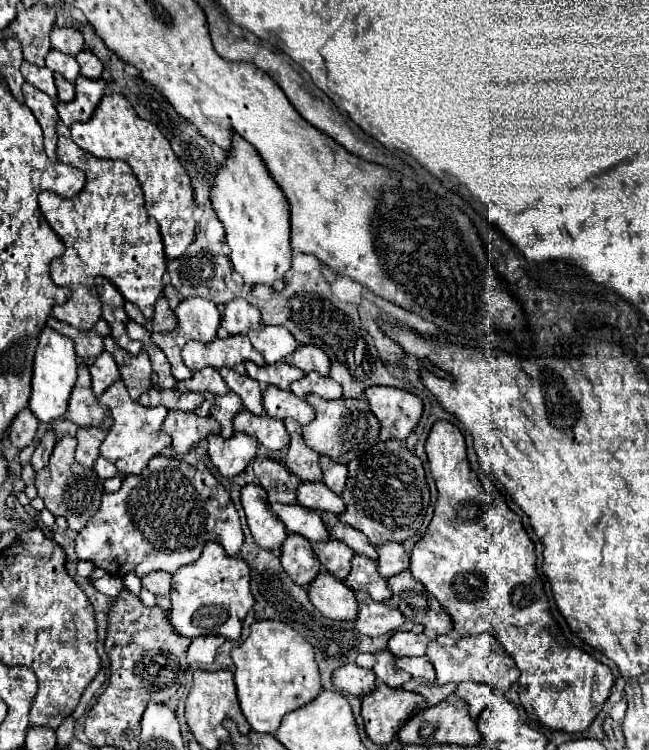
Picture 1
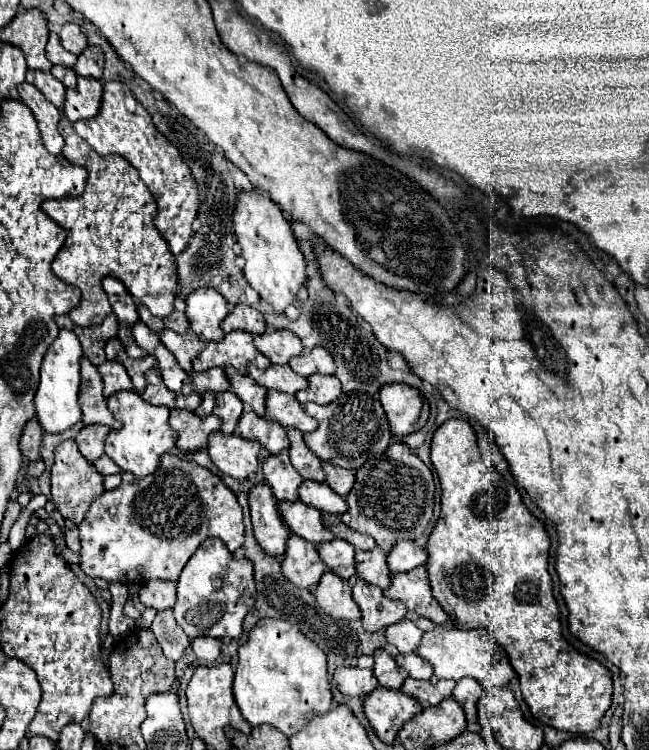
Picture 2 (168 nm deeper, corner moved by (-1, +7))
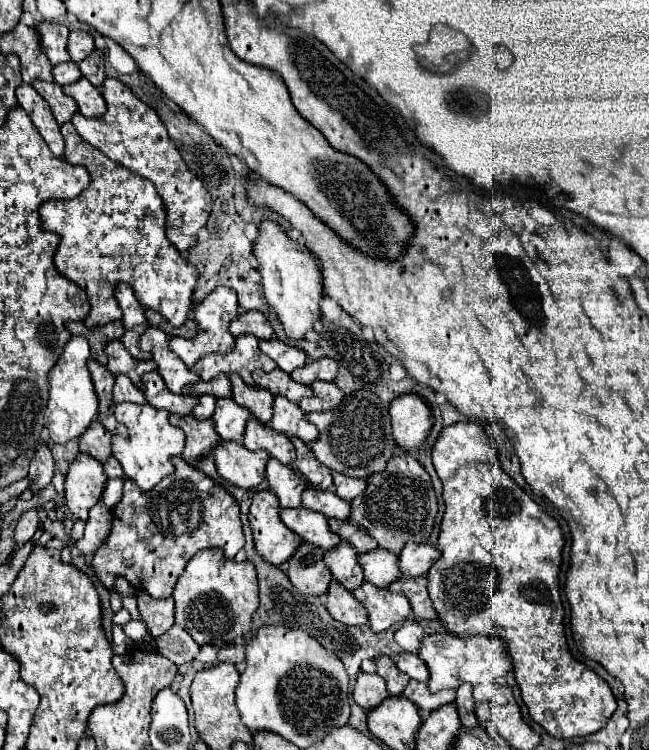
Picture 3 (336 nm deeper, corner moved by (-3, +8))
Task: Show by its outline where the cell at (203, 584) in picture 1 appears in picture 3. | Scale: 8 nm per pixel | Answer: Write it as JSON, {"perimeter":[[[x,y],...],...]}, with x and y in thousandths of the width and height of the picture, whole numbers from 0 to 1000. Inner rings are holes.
{"perimeter":[[[337,731],[310,733],[291,747],[285,763],[276,768],[267,797],[270,832],[285,837],[307,861],[328,859],[344,864],[384,843],[387,821],[399,808],[393,755],[381,747],[350,747]]]}

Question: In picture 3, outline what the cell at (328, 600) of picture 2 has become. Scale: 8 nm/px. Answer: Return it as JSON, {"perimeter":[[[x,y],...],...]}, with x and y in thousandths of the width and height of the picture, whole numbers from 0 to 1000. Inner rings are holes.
{"perimeter":[[[510,776],[507,789],[504,789],[504,813],[507,819],[535,832],[535,835],[559,835],[565,832],[565,813],[562,808],[544,797],[538,787],[522,781],[522,776]]]}

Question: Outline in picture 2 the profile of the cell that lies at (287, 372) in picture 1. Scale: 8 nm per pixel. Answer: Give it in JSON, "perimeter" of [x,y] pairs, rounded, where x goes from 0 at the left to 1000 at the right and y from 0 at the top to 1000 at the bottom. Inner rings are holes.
{"perimeter":[[[384,484],[381,495],[405,516],[439,521],[439,524],[448,524],[448,527],[455,527],[458,521],[464,521],[476,513],[473,505],[451,497],[445,487],[418,487],[411,492],[396,492],[390,484]]]}

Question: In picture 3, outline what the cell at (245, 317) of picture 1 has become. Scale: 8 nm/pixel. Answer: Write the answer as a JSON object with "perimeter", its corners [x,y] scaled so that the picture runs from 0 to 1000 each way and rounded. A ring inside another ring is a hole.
{"perimeter":[[[384,413],[384,416],[374,416],[368,419],[356,435],[353,435],[353,443],[359,448],[368,448],[368,445],[390,445],[396,448],[399,453],[414,453],[421,448],[421,437],[414,432],[414,427],[405,421],[405,416],[399,413]]]}

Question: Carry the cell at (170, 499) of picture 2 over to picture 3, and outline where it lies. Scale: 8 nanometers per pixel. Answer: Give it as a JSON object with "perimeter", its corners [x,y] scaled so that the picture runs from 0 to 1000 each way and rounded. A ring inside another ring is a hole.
{"perimeter":[[[279,608],[263,611],[270,627],[251,637],[239,653],[220,656],[208,643],[193,637],[190,664],[171,677],[171,707],[162,723],[146,733],[140,760],[168,787],[190,768],[208,787],[230,789],[239,797],[267,792],[273,771],[288,749],[313,731],[341,731],[350,744],[374,731],[378,717],[368,693],[365,667],[310,627],[291,621]]]}

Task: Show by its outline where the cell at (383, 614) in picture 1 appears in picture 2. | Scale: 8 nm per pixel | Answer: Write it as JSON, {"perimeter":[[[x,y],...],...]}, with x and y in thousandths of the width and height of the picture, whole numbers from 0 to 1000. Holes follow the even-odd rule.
{"perimeter":[[[547,772],[544,777],[544,799],[556,812],[556,828],[562,841],[584,841],[612,828],[618,828],[627,817],[627,809],[618,801],[596,799],[584,783],[562,777],[559,772]]]}

